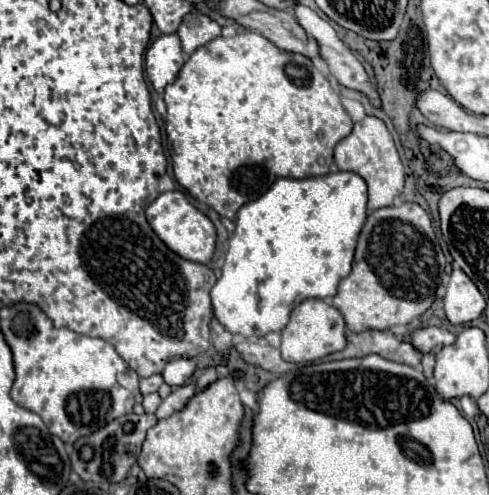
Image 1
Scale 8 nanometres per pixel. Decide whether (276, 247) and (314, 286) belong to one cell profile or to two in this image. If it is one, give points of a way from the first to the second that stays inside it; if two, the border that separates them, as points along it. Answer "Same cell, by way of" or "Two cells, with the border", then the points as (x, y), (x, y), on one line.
Same cell, by way of (309, 291)

